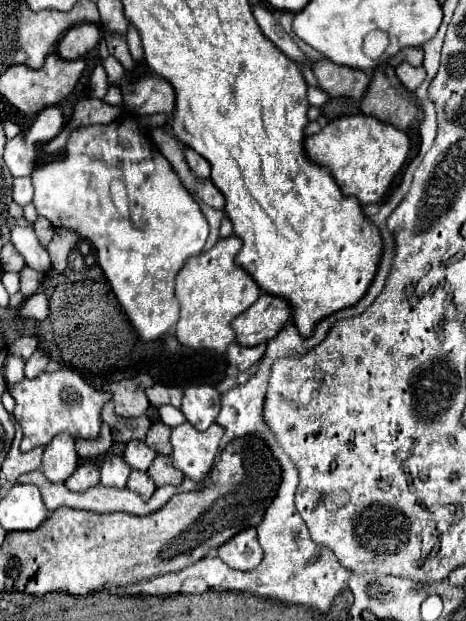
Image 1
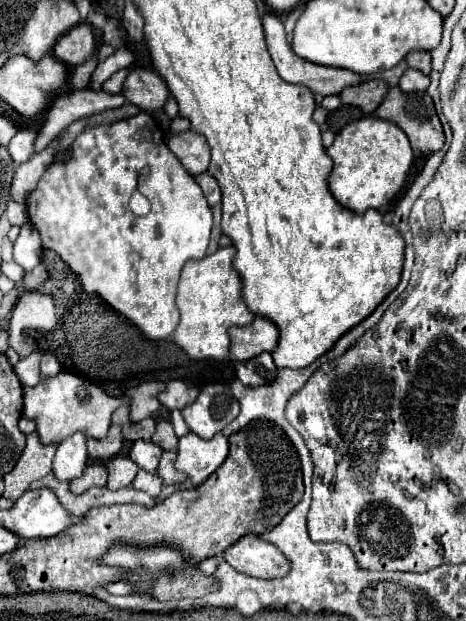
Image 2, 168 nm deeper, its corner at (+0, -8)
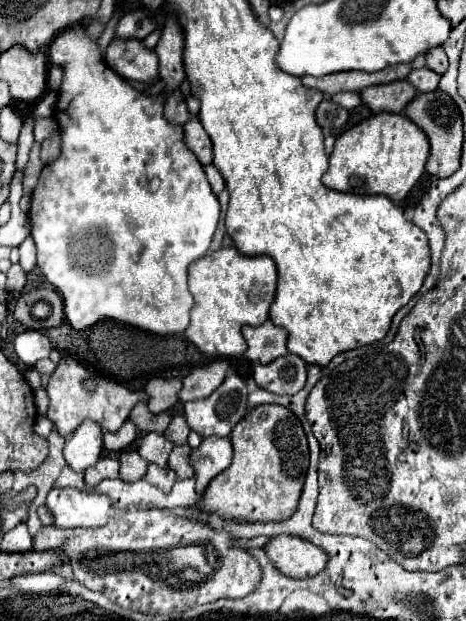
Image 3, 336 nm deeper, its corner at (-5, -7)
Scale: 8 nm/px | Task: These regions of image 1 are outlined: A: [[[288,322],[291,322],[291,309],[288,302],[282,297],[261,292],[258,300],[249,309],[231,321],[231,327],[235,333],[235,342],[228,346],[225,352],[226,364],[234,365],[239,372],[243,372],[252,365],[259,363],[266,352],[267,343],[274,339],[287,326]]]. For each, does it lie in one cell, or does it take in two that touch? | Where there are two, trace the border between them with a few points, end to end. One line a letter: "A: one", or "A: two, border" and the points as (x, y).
A: two, border (234, 342), (242, 346), (253, 346), (260, 342), (266, 343)

